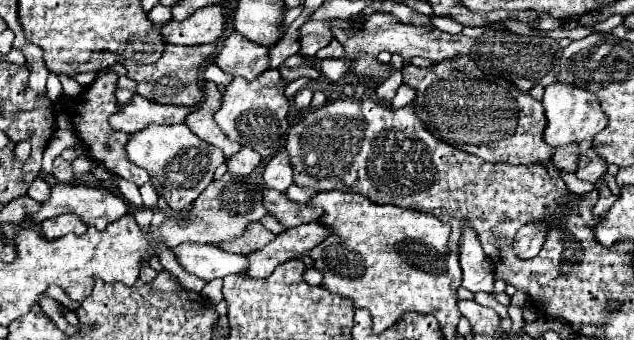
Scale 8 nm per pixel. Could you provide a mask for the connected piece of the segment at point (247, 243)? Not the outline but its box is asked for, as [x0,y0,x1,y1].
[223,223,275,255]

